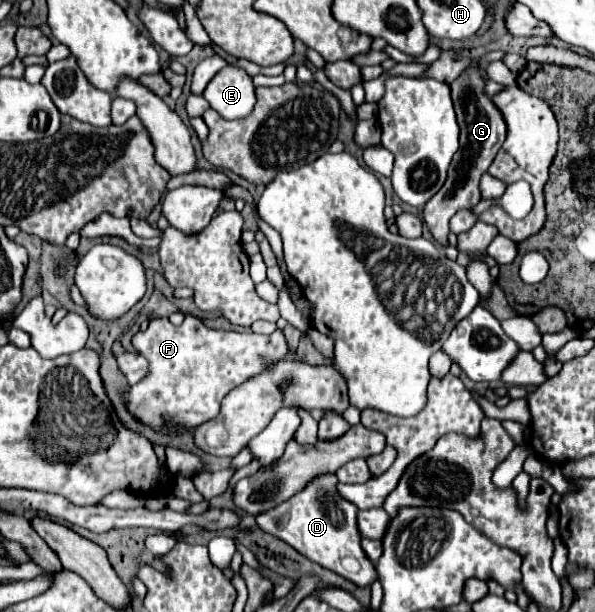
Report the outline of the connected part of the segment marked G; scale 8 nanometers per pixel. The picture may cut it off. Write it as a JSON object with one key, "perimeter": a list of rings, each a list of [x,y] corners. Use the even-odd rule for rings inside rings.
{"perimeter":[[[467,71],[461,75],[457,81],[451,83],[451,97],[455,103],[455,113],[457,113],[457,123],[461,127],[461,137],[459,137],[459,149],[453,155],[453,161],[449,165],[447,181],[445,185],[427,201],[423,207],[423,219],[437,243],[443,247],[449,245],[449,221],[451,217],[461,211],[461,209],[471,209],[473,205],[479,203],[479,181],[481,175],[487,171],[489,163],[501,149],[505,141],[505,121],[501,119],[501,113],[497,113],[497,107],[493,107],[491,97],[483,93],[483,81],[477,75],[477,71]]]}

